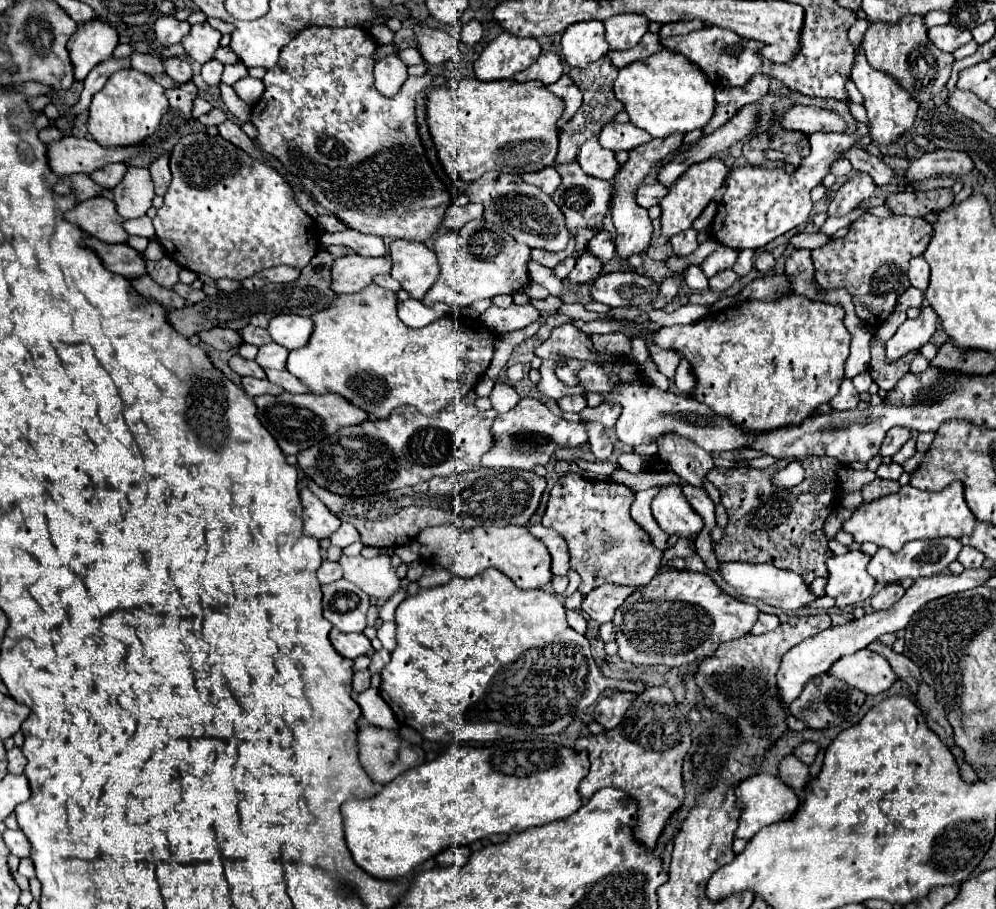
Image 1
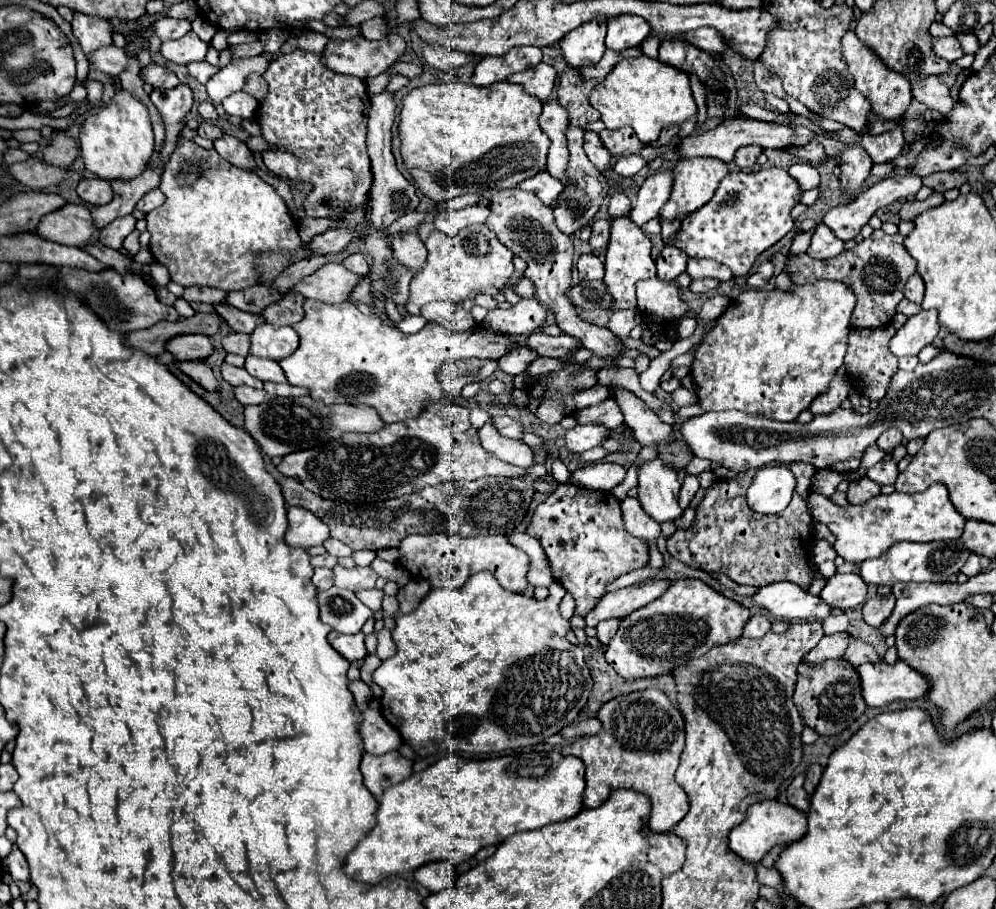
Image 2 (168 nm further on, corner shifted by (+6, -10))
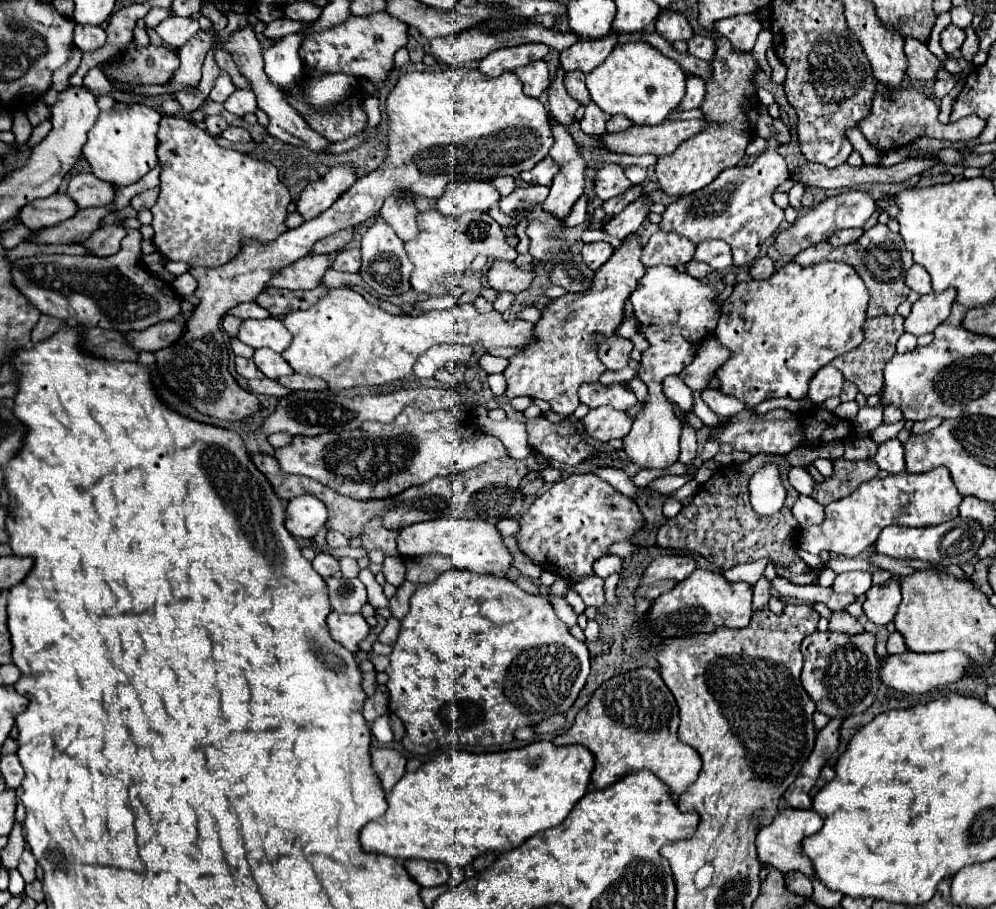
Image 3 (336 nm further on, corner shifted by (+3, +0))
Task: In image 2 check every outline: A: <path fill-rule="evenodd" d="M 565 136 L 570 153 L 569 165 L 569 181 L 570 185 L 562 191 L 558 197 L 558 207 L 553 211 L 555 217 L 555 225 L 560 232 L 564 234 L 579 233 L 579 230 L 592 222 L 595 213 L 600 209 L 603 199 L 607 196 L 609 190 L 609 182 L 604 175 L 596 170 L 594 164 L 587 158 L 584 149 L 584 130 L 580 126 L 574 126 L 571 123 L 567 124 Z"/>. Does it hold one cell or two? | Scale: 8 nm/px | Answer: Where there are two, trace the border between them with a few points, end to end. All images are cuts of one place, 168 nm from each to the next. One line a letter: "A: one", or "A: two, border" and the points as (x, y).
A: one

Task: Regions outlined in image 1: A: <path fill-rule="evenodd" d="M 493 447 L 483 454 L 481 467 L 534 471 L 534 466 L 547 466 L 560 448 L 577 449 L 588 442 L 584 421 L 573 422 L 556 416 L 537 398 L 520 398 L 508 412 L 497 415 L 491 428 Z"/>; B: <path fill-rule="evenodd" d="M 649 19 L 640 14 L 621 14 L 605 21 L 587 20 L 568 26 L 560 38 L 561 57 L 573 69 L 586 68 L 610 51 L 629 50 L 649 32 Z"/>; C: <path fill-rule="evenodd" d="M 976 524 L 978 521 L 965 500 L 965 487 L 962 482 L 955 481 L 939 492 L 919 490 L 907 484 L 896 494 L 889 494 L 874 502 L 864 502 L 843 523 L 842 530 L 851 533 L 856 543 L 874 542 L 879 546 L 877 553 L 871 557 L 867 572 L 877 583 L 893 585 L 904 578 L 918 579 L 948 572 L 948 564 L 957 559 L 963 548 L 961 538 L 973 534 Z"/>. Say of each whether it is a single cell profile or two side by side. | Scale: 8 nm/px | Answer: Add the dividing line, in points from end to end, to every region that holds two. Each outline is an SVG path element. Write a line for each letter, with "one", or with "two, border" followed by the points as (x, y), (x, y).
A: one
B: two, border (603, 21), (603, 36), (610, 50)
C: two, border (959, 541), (952, 537), (940, 537), (935, 540), (912, 539), (895, 552), (879, 547)

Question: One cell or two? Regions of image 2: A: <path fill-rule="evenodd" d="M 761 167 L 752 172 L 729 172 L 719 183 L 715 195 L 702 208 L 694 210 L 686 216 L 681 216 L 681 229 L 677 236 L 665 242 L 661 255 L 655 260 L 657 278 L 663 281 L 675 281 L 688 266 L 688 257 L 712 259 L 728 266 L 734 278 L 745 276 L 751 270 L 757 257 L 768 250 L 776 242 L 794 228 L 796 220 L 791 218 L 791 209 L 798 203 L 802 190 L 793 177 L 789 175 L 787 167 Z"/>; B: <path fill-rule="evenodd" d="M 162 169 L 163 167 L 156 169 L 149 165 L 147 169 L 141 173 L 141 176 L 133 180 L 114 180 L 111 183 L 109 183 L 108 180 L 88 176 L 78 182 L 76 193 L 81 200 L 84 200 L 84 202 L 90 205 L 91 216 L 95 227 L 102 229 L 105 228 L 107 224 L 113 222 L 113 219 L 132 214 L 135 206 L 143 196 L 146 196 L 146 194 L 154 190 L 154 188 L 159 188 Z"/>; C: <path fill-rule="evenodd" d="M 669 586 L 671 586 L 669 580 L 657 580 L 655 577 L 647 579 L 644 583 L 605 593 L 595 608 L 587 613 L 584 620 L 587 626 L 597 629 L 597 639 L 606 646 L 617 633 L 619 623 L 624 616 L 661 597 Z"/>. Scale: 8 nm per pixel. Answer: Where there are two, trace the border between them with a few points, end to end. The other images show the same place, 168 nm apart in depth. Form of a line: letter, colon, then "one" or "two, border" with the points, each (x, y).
A: two, border (666, 245), (677, 247), (688, 256)
B: two, border (110, 183), (113, 194), (112, 198), (107, 203), (90, 206)
C: two, border (622, 618), (609, 617), (603, 619), (596, 627)

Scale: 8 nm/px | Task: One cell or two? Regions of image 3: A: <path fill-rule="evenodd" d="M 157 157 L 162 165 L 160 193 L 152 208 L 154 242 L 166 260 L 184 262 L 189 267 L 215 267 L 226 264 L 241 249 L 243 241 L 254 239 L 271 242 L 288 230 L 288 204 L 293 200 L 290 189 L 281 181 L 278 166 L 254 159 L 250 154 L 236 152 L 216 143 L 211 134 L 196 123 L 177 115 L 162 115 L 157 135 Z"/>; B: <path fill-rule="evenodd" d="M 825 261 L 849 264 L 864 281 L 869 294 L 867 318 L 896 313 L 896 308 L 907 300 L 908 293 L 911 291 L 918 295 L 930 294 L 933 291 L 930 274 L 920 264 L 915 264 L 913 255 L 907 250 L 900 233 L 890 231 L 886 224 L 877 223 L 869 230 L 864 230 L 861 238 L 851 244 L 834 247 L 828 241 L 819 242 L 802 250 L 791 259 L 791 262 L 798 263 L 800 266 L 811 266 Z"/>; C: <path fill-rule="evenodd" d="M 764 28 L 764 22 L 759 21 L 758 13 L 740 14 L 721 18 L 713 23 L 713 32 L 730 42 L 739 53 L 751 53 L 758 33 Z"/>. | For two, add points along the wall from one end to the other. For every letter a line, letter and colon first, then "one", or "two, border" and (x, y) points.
A: one
B: two, border (914, 264), (905, 272), (904, 277), (907, 287), (911, 290)
C: one

